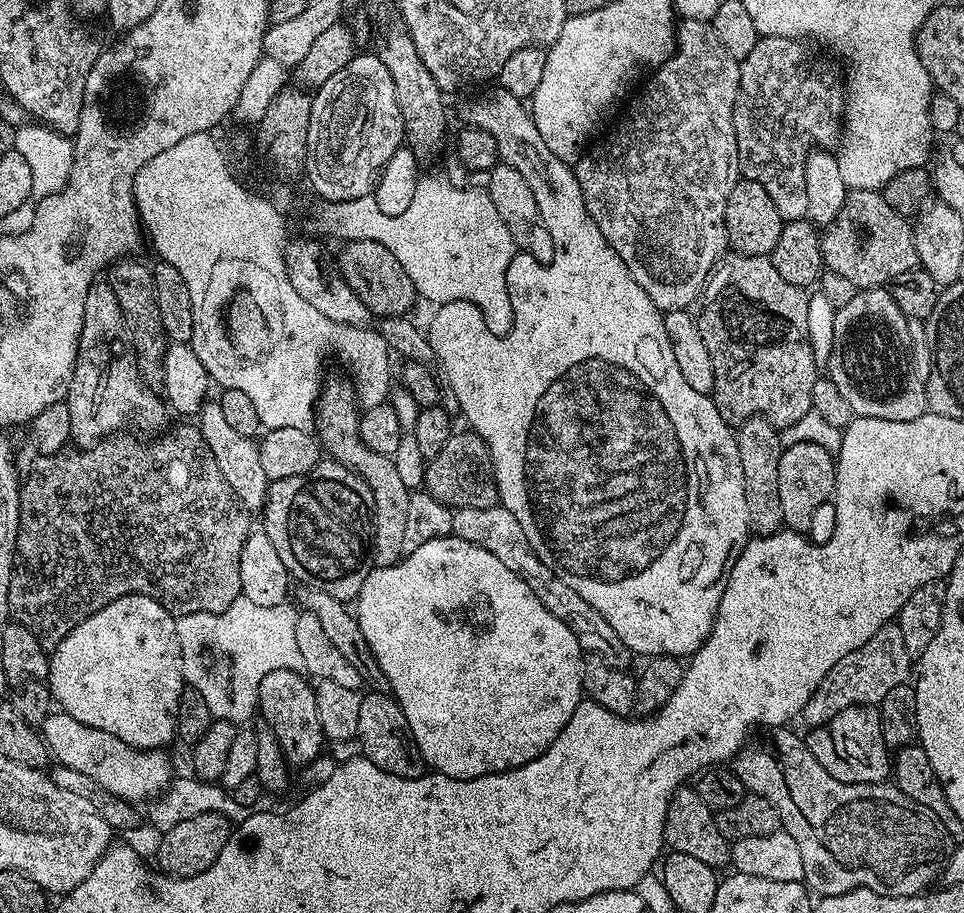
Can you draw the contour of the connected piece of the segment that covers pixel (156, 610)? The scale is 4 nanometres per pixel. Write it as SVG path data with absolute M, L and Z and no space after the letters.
M123 596L110 606L98 610L86 622L74 626L56 648L51 649L47 686L59 711L106 730L130 746L148 752L151 748L167 749L176 736L178 698L186 687L182 670L182 646L178 646L177 617L149 596Z

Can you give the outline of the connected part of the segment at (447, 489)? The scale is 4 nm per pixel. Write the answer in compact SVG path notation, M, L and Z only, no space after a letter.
M471 430L453 431L452 436L427 461L423 487L438 502L450 509L458 508L495 508L500 495L496 489L496 479L492 469L492 455L486 442L476 432Z

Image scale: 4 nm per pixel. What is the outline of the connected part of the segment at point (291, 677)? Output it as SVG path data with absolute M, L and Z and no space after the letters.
M273 670L262 678L262 686L258 686L259 715L269 723L270 730L278 738L278 746L282 746L284 758L289 765L308 764L326 744L322 721L318 718L318 702L316 689L307 675L294 670Z

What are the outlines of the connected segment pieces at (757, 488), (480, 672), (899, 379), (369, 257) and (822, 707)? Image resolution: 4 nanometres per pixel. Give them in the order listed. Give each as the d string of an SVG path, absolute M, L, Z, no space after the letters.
M752 416L735 429L738 459L742 462L742 482L746 486L746 510L750 510L749 529L757 536L771 536L785 527L782 502L778 502L778 458L782 447L780 432L771 420Z
M449 534L430 542L422 542L422 546L407 553L396 564L385 568L373 567L362 582L360 595L354 601L354 615L362 634L366 634L366 642L378 666L382 666L391 695L402 706L406 722L410 722L410 734L414 734L414 742L418 742L418 750L424 763L433 773L455 780L473 780L479 776L520 768L526 762L537 760L556 741L566 722L570 722L570 714L574 714L574 710L580 705L584 690L582 649L570 626L554 618L554 614L550 614L550 610L546 610L546 606L542 606L542 602L534 598L534 590L530 590L530 586L526 586L526 582L522 582L522 578L518 578L514 570L509 570L505 564L498 562L498 558L490 554L490 550L474 546L457 536Z
M887 287L865 288L857 291L854 299L847 306L836 309L836 317L834 318L834 346L828 355L826 371L832 375L832 384L836 387L837 394L853 408L853 413L856 416L882 418L890 422L910 422L914 418L918 418L928 412L928 395L924 392L925 383L917 379L917 375L914 374L912 360L908 357L908 317L902 314L902 310L898 310L898 302L894 302L891 291Z
M349 240L343 245L338 256L338 267L346 286L362 298L362 302L368 307L373 317L383 318L385 316L408 316L411 308L418 303L416 287L410 282L410 274L402 270L398 258L373 240Z
M899 623L883 624L878 634L870 638L870 642L858 646L858 650L850 650L846 658L834 662L834 670L830 670L826 678L822 678L818 690L814 690L810 702L806 702L802 720L808 723L809 729L821 728L823 724L830 722L830 718L834 718L834 714L842 714L842 710L850 706L879 706L882 698L886 698L886 694L890 694L894 686L909 683L913 668L914 657L906 650L906 641L902 638Z

